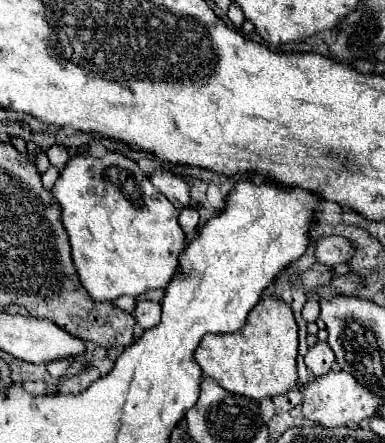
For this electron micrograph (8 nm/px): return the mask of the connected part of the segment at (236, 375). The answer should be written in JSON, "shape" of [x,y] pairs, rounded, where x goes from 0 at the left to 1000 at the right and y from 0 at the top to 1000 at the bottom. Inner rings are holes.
{"shape":[[[722,673],[675,677],[649,700],[639,731],[623,749],[613,749],[613,754],[535,754],[504,795],[509,822],[525,831],[525,840],[535,849],[556,853],[592,885],[634,889],[639,898],[655,898],[665,907],[675,907],[681,898],[712,898],[722,889],[743,889],[743,885],[774,876],[769,804],[774,804],[774,736],[769,736],[758,695]]]}

